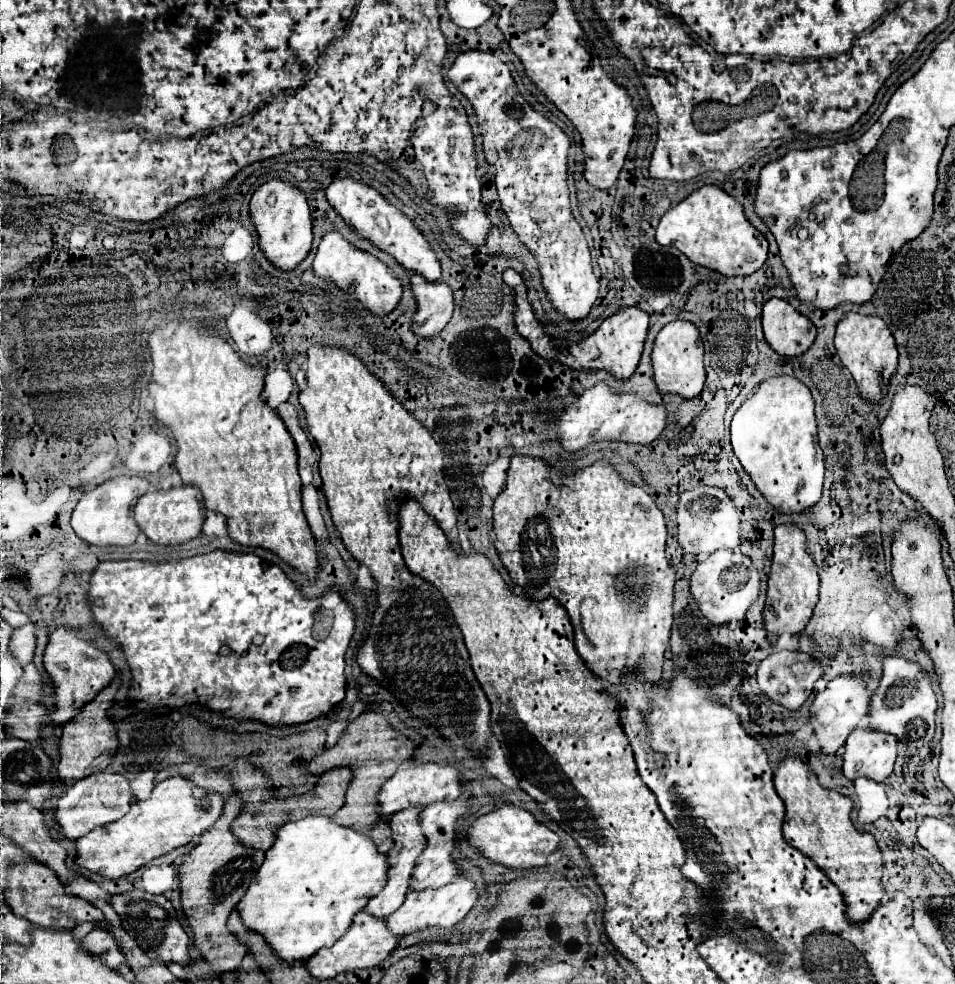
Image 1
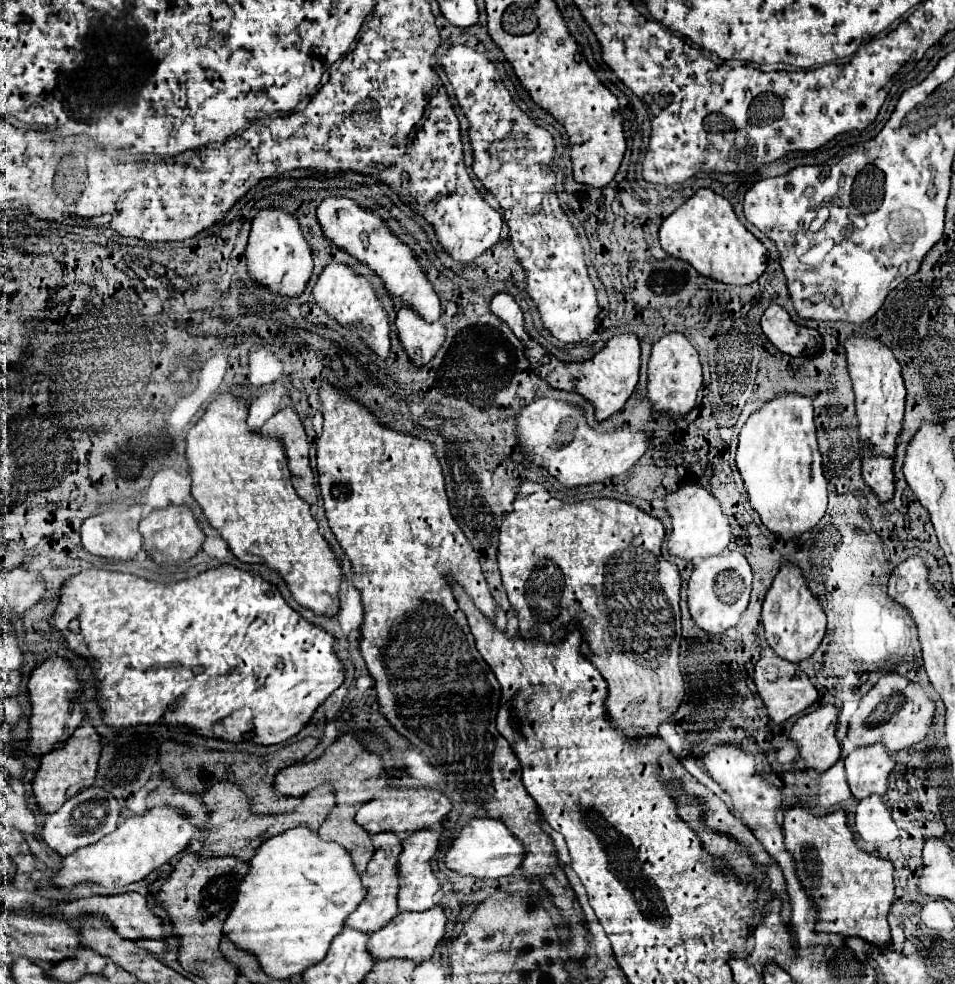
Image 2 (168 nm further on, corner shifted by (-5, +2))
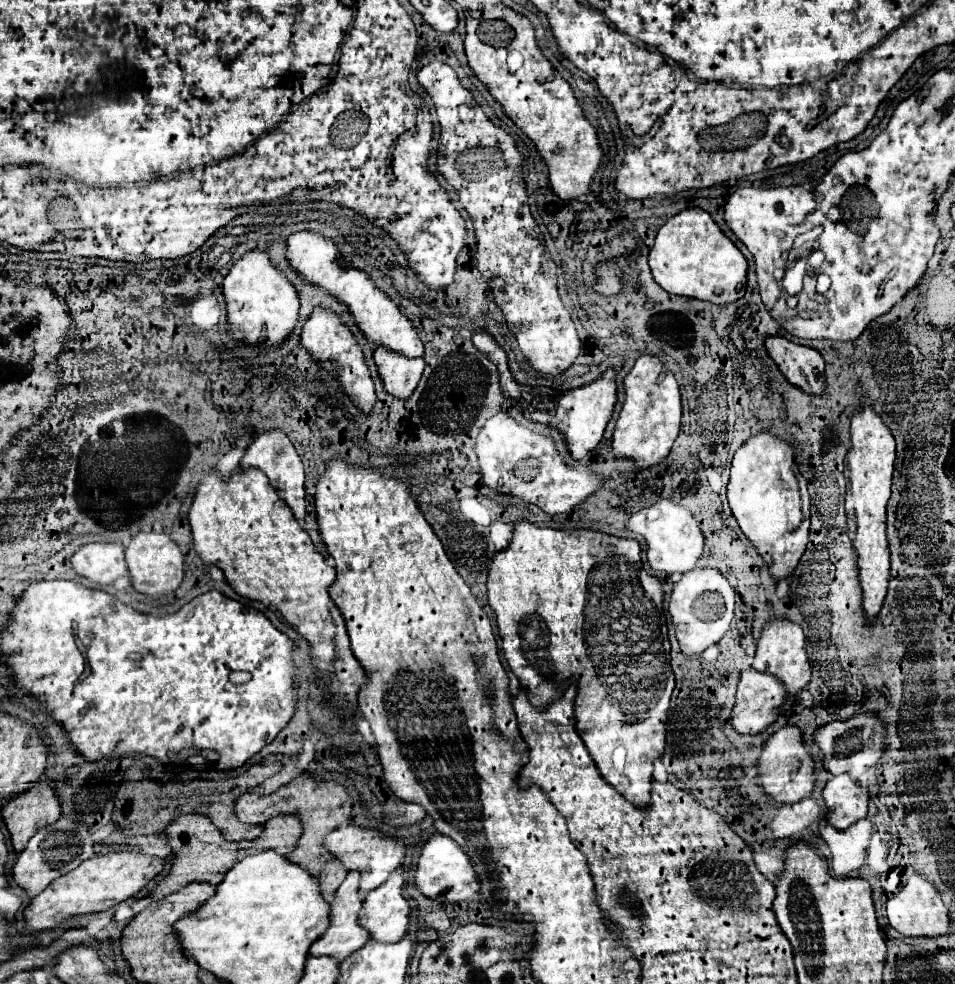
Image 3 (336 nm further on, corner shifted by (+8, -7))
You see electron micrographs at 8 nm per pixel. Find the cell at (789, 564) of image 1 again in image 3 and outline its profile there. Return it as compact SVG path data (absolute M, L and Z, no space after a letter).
M770 616L770 620L764 624L760 638L758 638L758 648L756 648L756 658L752 664L760 672L774 674L778 680L784 682L788 694L792 696L796 690L806 688L810 680L810 666L808 666L808 656L806 656L806 638L804 630L790 622L788 618L776 618Z

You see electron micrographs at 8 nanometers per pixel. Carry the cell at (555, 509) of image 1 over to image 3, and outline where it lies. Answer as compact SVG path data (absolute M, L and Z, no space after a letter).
M518 520L510 544L496 552L488 570L488 602L496 614L508 666L528 688L534 706L544 708L560 690L562 678L580 682L576 728L600 774L636 806L650 802L652 762L664 752L666 718L674 690L670 642L662 610L662 582L642 566L638 540L616 538L598 530L540 528Z

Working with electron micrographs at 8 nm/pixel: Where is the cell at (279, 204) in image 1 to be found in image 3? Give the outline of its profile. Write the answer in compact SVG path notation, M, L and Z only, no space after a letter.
M248 250L240 260L236 260L222 282L224 300L228 310L228 330L236 340L244 342L268 342L268 346L278 346L288 338L298 322L298 292L286 274L276 268L266 250Z

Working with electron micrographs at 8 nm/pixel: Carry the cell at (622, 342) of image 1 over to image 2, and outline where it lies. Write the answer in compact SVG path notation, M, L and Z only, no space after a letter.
M507 293L495 295L489 309L493 311L493 315L497 315L503 323L507 323L511 327L511 331L517 335L517 339L525 347L525 357L529 361L531 371L537 373L545 383L549 383L549 387L559 389L559 391L571 391L571 393L577 393L577 395L585 397L593 405L597 421L605 421L613 413L621 411L621 407L625 405L625 401L633 393L633 389L637 385L637 379L639 379L639 339L635 335L625 333L625 335L613 337L591 361L569 363L567 365L567 363L561 363L555 357L551 357L537 341L533 341L525 333L521 307L517 305L517 301L511 295L507 295Z

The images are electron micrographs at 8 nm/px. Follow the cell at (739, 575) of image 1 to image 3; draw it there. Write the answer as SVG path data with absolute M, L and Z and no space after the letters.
M696 568L686 572L682 580L676 582L668 604L680 650L688 656L696 656L704 652L708 646L716 644L730 628L730 622L734 618L734 600L736 590L730 586L730 582L720 570Z

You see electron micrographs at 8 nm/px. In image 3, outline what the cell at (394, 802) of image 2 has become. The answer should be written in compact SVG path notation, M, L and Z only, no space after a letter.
M348 822L344 826L338 826L334 832L330 832L324 840L324 846L338 858L342 860L342 864L348 868L348 870L360 870L362 872L362 880L360 880L360 896L364 898L368 890L376 888L376 884L382 884L388 874L392 870L396 870L404 856L406 856L406 844L402 842L394 842L392 838L384 836L380 830L376 828L362 828L354 822Z

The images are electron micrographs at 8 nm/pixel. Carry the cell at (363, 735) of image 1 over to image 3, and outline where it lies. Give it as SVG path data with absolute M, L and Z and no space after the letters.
M304 772L272 794L246 792L244 796L238 798L234 812L246 824L264 824L278 814L290 814L290 812L298 814L300 820L302 820L304 832L302 832L302 840L296 844L294 852L288 858L292 862L304 866L308 872L312 872L312 876L318 876L320 884L322 884L322 896L328 902L334 900L332 896L338 890L338 886L344 882L348 872L346 872L344 864L340 860L336 860L336 856L332 856L326 850L324 838L328 836L328 832L338 828L340 822L348 822L350 816L352 816L352 798L350 798L350 792L348 792L346 786L342 786L334 780L322 780L322 778L316 778L314 774Z

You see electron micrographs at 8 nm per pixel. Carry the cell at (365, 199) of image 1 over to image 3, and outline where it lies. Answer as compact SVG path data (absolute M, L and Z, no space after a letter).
M300 230L300 232L294 232L292 236L288 236L286 256L288 256L290 264L300 272L302 278L332 292L340 302L344 302L348 306L356 324L360 326L360 330L364 332L364 336L370 342L374 342L376 346L384 344L388 348L396 348L398 352L404 352L406 356L424 354L422 340L420 340L412 320L408 320L404 316L402 308L374 284L370 274L366 274L364 270L358 270L358 268L342 266L340 256L338 256L338 244L334 240L330 240L328 236L322 236L320 232Z

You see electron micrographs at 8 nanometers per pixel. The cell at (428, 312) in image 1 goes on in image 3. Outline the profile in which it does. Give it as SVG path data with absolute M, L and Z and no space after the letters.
M378 346L374 350L374 360L378 364L380 378L384 382L384 388L392 396L410 396L416 388L422 370L424 370L424 358L408 358L400 352L394 352L390 348Z

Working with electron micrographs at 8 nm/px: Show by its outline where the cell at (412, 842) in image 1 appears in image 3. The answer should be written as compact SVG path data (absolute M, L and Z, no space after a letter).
M352 870L348 872L346 880L342 882L342 886L336 890L336 898L332 902L332 924L330 928L324 932L324 936L320 936L312 948L310 948L310 954L312 956L336 956L336 960L346 960L352 952L356 952L358 948L362 948L368 940L370 940L370 934L364 926L360 926L358 922L358 914L362 910L362 900L360 900L360 872L358 870Z

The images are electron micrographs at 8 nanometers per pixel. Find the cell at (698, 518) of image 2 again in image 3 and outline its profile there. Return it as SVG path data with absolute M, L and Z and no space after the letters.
M660 500L650 508L642 508L628 520L628 530L642 534L646 540L646 560L650 568L662 570L666 574L688 572L696 568L696 562L704 554L704 536L686 506L672 500Z

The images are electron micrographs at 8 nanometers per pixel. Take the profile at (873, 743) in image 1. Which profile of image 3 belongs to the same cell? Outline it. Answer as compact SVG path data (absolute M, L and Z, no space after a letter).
M846 772L832 776L822 796L828 808L828 822L836 830L844 830L868 814L868 806L870 806L868 788L862 788Z

